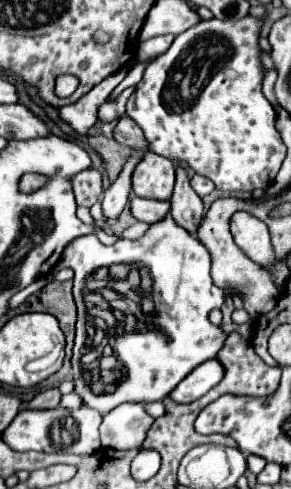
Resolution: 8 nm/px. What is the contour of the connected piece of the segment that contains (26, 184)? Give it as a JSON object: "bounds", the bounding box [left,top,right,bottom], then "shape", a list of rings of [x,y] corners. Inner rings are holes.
{"bounds":[19,174,45,192],"shape":[[[25,174],[21,176],[21,182],[19,182],[19,190],[21,192],[33,192],[33,190],[39,190],[41,186],[45,186],[45,178],[41,178],[39,174]]]}

